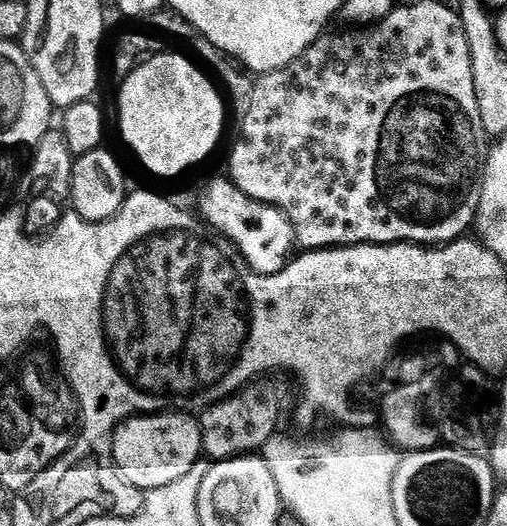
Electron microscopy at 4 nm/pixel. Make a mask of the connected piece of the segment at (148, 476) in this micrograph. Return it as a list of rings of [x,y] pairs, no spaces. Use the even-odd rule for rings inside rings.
[[[164,409],[150,415],[132,415],[116,427],[111,439],[111,456],[115,458],[119,471],[135,487],[143,488],[144,492],[181,478],[196,466],[195,462],[202,455],[200,420],[183,411]]]

